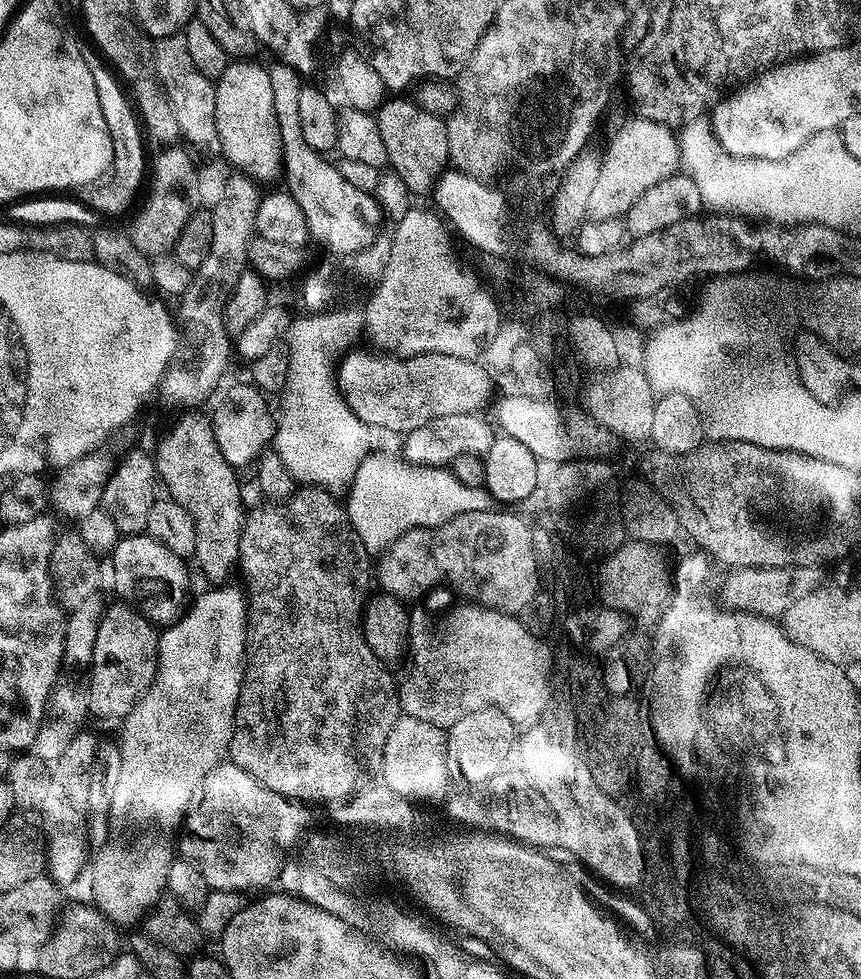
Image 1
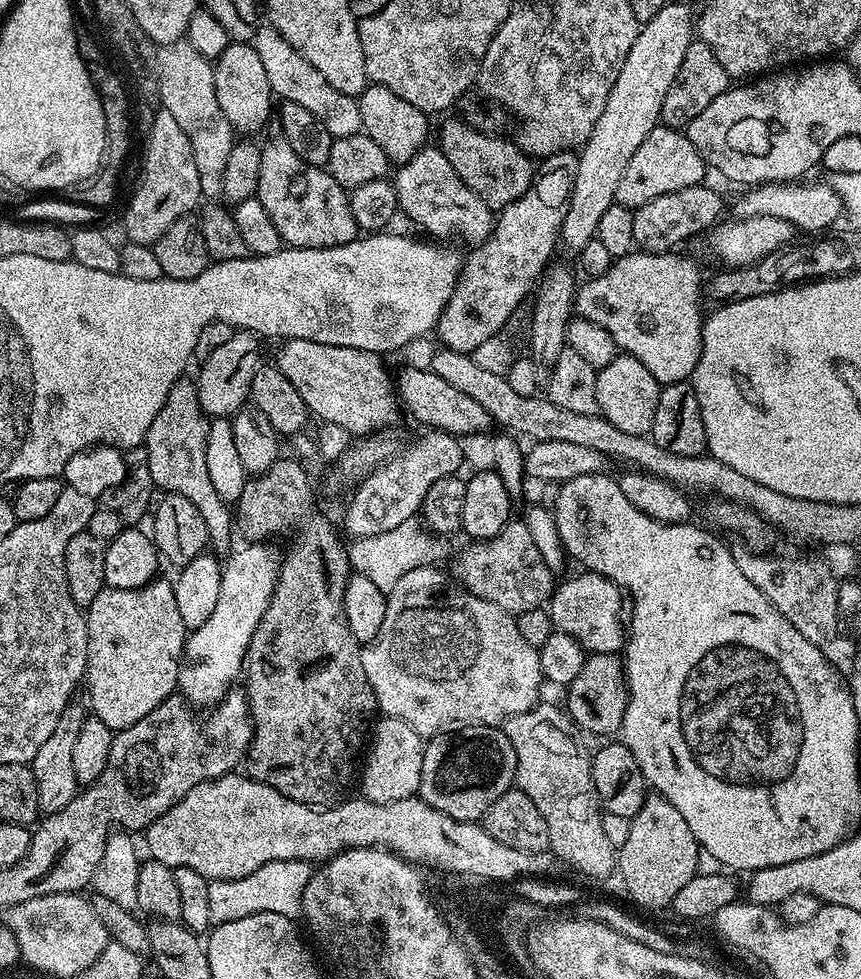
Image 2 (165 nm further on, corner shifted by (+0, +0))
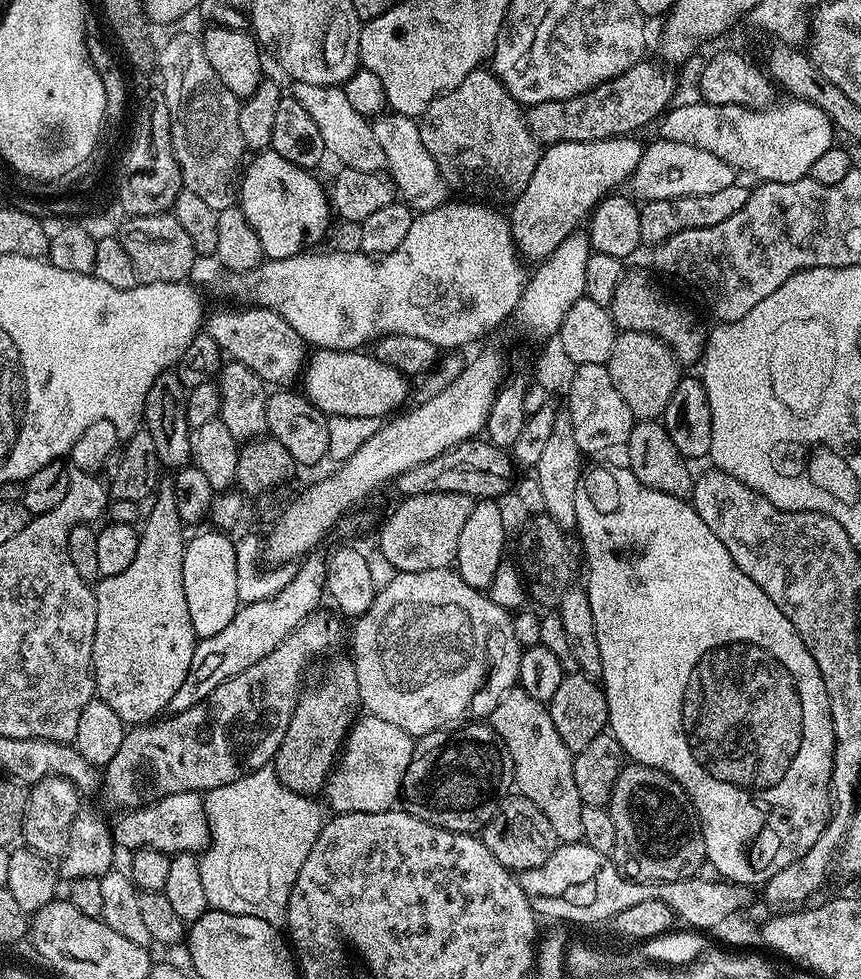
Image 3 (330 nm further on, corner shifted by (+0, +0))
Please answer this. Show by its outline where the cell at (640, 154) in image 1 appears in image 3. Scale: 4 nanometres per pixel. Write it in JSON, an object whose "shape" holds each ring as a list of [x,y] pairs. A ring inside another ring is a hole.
{"shape":[[[663,138],[656,140],[654,144],[644,148],[644,154],[630,181],[631,195],[637,201],[673,200],[683,196],[715,194],[725,186],[737,183],[737,169],[722,162],[718,154],[710,154],[710,150],[702,150],[686,142],[674,142]]]}

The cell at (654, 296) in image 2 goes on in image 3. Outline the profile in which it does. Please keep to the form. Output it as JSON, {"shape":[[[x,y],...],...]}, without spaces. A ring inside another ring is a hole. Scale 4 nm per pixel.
{"shape":[[[629,271],[625,273],[622,282],[615,290],[614,298],[610,305],[612,320],[617,329],[621,331],[650,333],[658,337],[672,349],[681,365],[688,366],[703,357],[706,338],[700,330],[693,316],[678,303],[666,298],[651,282],[640,272]]]}

